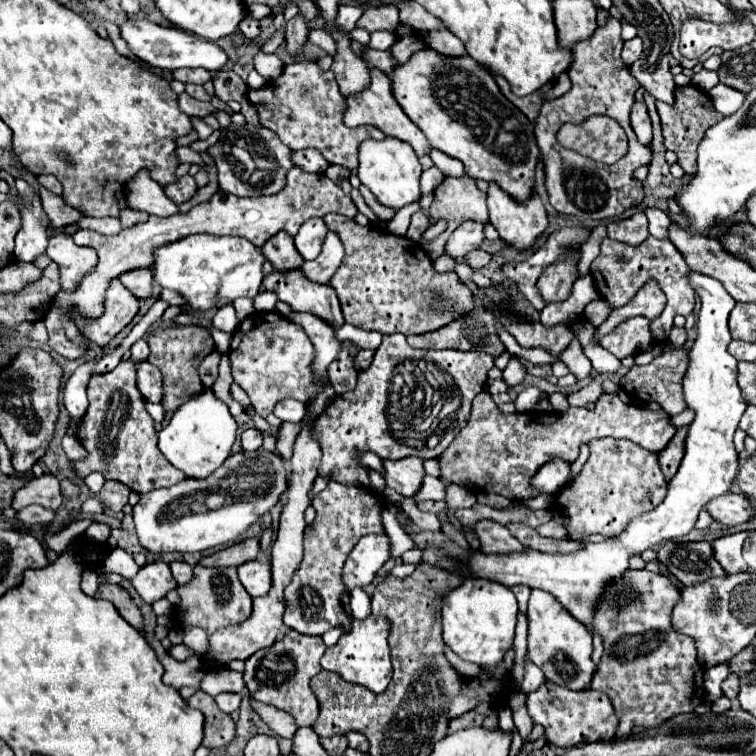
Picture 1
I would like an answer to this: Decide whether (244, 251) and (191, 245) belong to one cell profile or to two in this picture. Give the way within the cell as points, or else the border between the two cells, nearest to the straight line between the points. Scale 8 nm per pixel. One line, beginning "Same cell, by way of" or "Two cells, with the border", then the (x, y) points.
Same cell, by way of (211, 259)

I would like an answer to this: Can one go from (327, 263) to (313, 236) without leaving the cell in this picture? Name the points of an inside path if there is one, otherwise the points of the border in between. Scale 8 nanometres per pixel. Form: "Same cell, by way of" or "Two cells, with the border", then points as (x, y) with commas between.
Two cells, with the border (305, 261), (315, 260), (320, 255), (322, 244), (324, 243), (326, 236), (329, 234), (329, 231)

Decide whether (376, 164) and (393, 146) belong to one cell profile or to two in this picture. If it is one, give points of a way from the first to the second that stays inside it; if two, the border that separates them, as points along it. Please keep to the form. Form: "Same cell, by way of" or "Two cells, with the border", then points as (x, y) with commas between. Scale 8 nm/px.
Same cell, by way of (380, 153)

